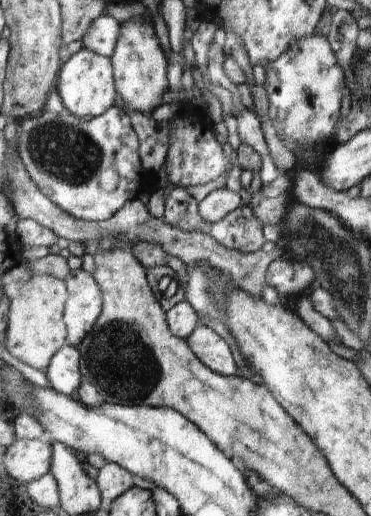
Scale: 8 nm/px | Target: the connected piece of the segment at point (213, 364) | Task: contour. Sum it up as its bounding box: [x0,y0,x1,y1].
[186,324,237,376]

